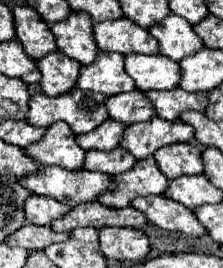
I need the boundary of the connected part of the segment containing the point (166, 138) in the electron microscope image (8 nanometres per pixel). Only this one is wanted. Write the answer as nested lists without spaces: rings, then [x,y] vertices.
[[[151,117],[145,123],[127,125],[119,145],[127,149],[135,159],[143,159],[153,155],[163,145],[189,143],[189,141],[193,141],[191,125],[185,125],[181,121],[163,121],[159,117]]]

